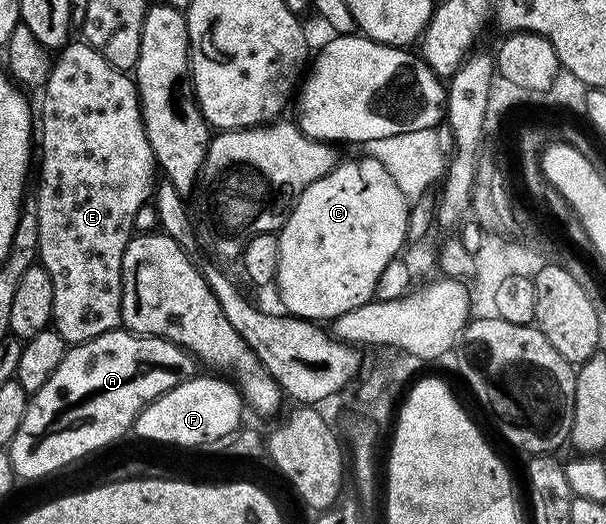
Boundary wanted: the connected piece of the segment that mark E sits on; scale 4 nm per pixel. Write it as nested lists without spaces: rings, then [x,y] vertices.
[[[68,43],[55,54],[51,62],[48,81],[42,88],[44,98],[38,105],[38,169],[40,165],[40,190],[36,193],[36,218],[38,219],[38,254],[39,264],[43,265],[53,281],[53,313],[51,328],[69,346],[81,345],[83,341],[94,339],[98,335],[106,335],[111,329],[121,328],[122,322],[122,255],[128,242],[134,236],[133,225],[138,209],[150,201],[154,186],[158,181],[156,156],[152,154],[150,143],[146,139],[146,127],[140,110],[140,96],[136,90],[136,82],[125,70],[115,69],[94,47],[86,43]]]

